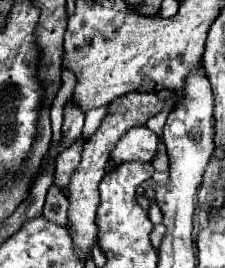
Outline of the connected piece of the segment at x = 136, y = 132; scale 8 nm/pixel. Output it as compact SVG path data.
M134 127L130 129L114 147L112 159L114 161L140 161L140 163L154 163L158 155L160 135L148 127Z

